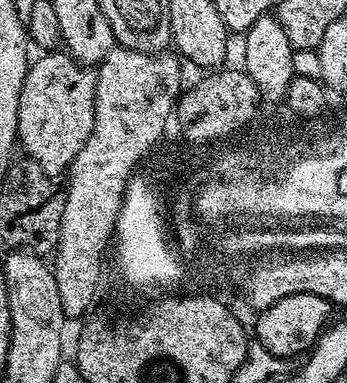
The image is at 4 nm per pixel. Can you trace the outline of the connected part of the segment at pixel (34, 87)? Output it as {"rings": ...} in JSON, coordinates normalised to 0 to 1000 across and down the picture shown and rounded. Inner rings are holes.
{"rings":[[[144,131],[89,164],[52,258],[52,363],[78,410],[153,465],[199,441],[265,350],[282,201],[268,175],[231,167],[187,131]]]}

